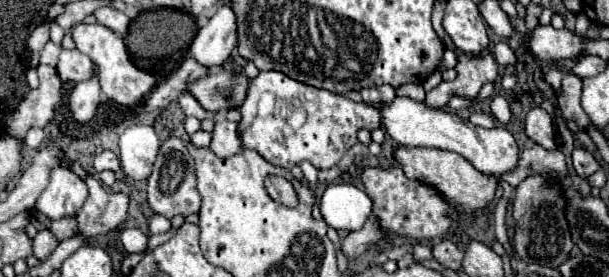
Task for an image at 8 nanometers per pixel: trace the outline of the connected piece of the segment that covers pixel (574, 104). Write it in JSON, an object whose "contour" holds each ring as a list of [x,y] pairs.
{"contour":[[[567,74],[561,82],[561,92],[559,92],[559,106],[563,110],[563,116],[567,120],[577,122],[581,128],[589,128],[593,126],[593,122],[581,108],[579,98],[581,98],[581,78],[575,74]]]}

